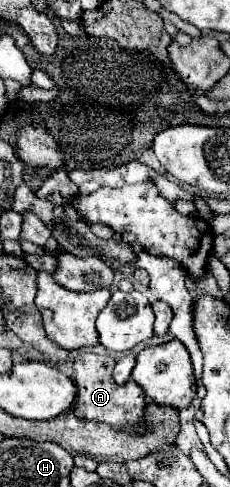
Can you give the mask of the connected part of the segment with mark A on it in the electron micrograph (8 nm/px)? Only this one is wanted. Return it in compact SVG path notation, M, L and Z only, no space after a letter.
M83 352L75 358L73 380L79 388L79 394L77 394L73 412L77 418L105 422L109 426L119 426L119 428L139 426L143 422L143 414L145 414L145 392L135 380L129 380L125 386L119 386L113 380L113 366L115 366L115 360L111 356Z

